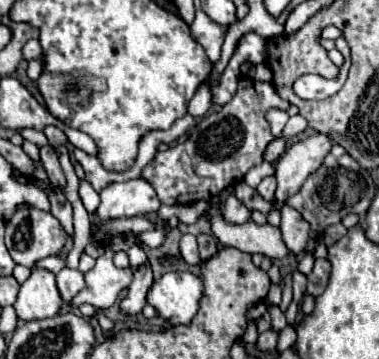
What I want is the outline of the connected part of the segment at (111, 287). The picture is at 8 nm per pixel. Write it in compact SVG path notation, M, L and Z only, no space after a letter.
M107 248L103 256L97 258L95 266L85 272L85 288L73 298L73 306L81 306L85 302L97 308L109 308L119 298L121 290L125 290L137 268L117 268L113 264L113 252Z

